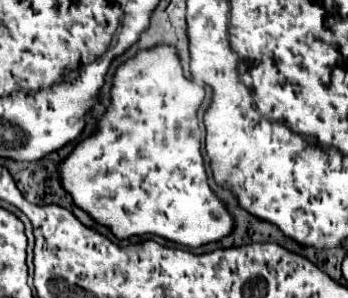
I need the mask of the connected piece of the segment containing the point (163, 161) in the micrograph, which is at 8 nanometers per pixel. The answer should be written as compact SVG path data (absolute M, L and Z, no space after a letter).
M159 45L149 51L139 51L137 57L117 69L113 77L111 107L99 118L97 131L81 141L59 165L61 185L73 195L73 201L83 211L95 221L107 225L117 239L153 233L187 247L199 247L223 239L233 231L235 221L225 209L225 203L211 191L203 165L201 131L195 115L203 97L203 87L183 77L173 47Z

